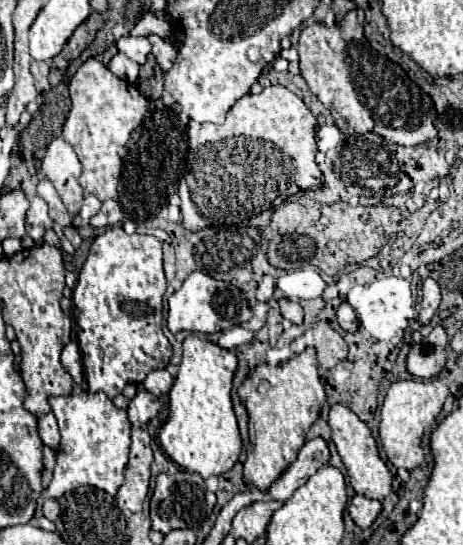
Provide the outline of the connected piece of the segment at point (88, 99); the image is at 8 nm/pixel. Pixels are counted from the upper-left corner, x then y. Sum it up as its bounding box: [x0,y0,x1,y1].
[62,58,150,198]

